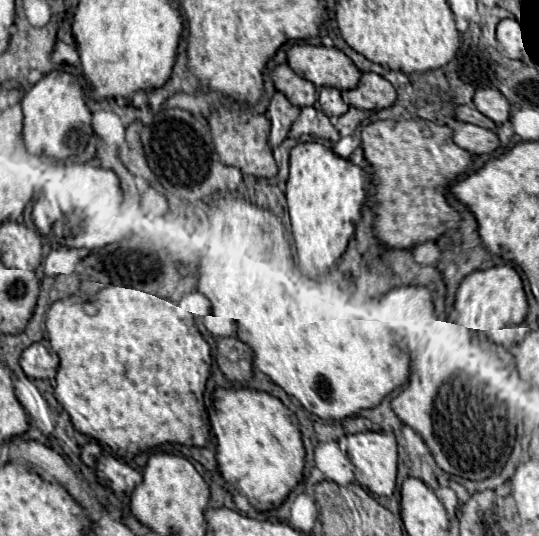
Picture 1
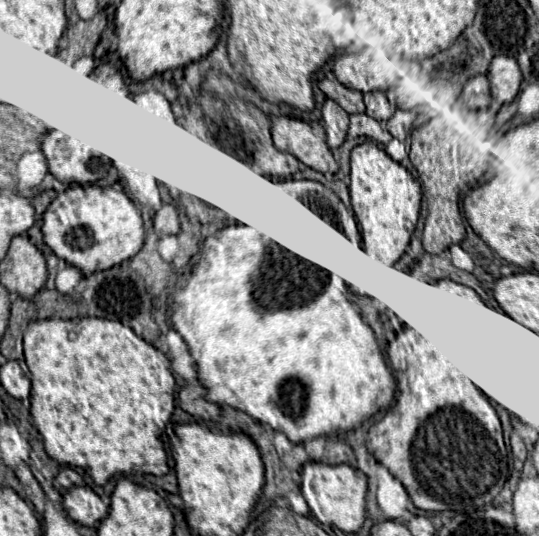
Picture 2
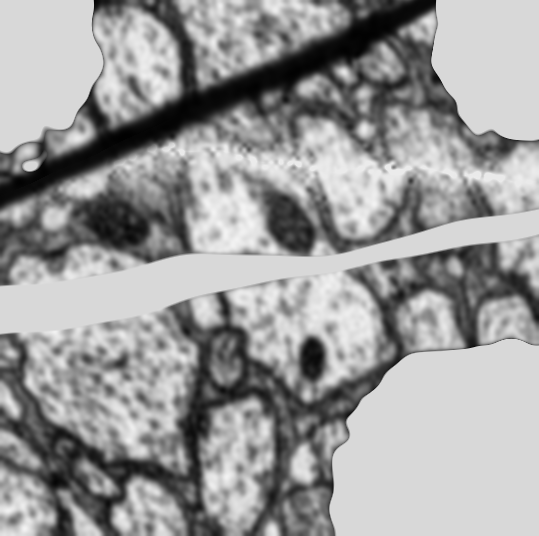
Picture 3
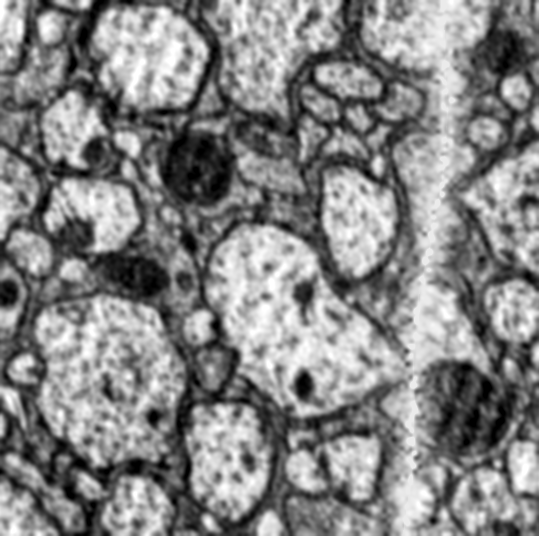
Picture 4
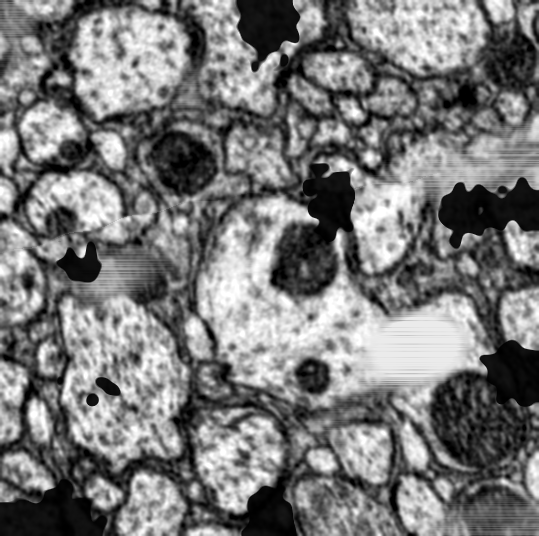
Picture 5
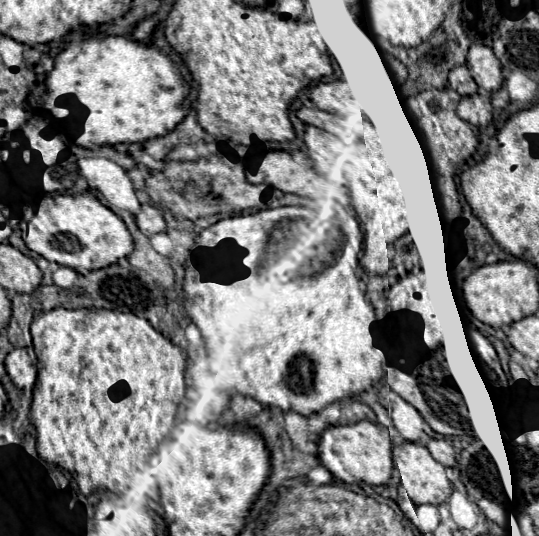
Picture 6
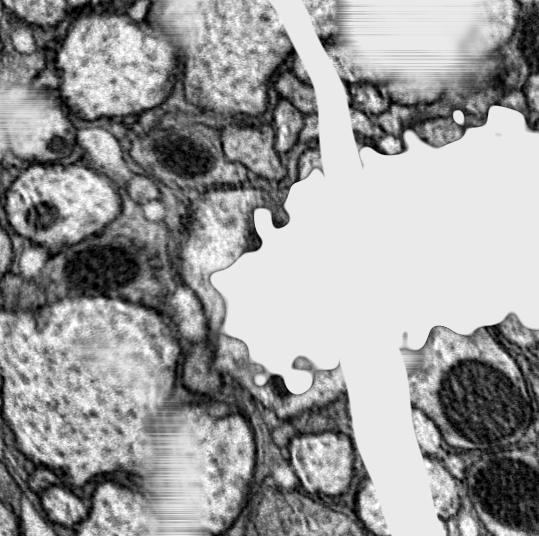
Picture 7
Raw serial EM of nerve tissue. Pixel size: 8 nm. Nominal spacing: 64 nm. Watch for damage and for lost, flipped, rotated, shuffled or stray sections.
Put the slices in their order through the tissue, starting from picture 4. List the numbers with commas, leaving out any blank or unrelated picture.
4, 1, 3, 5, 7, 2, 6

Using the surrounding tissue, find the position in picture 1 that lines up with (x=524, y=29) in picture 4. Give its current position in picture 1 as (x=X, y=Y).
(x=488, y=50)

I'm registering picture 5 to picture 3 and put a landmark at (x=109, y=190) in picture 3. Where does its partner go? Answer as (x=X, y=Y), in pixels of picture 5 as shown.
(x=138, y=239)

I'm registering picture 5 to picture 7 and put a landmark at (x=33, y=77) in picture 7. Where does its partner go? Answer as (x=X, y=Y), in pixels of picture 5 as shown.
(x=42, y=78)

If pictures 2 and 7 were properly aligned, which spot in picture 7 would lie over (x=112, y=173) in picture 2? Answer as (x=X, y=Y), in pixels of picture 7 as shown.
(x=75, y=152)

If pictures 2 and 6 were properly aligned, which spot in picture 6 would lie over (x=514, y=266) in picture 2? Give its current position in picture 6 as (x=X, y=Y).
(x=504, y=253)

